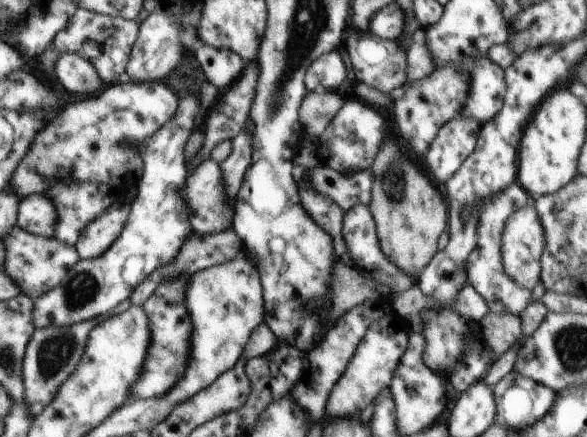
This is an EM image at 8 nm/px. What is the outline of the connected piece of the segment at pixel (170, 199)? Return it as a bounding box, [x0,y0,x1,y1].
[33,95,200,329]

